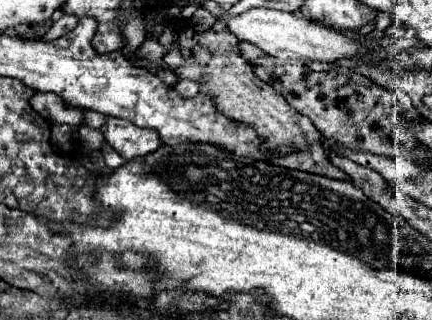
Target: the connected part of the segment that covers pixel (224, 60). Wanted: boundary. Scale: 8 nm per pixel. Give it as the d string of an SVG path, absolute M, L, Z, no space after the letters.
M205 31L199 35L199 43L203 47L213 49L213 57L211 57L207 67L201 67L195 61L195 57L187 59L187 65L177 69L177 75L181 79L201 79L203 75L209 75L209 81L201 85L201 93L213 95L215 105L223 115L227 115L229 119L241 121L241 123L255 125L257 135L265 137L265 147L275 149L281 145L295 145L301 149L301 153L295 153L295 155L275 157L277 165L289 167L289 169L301 169L307 173L317 173L317 175L325 175L325 177L341 179L341 181L349 179L349 175L345 175L345 171L341 171L333 163L329 163L329 159L327 159L327 155L319 143L321 133L315 129L315 125L305 115L301 115L299 111L289 107L289 103L285 101L283 95L273 91L273 87L263 83L253 73L251 63L239 55L239 39L233 33L229 33L229 31Z

